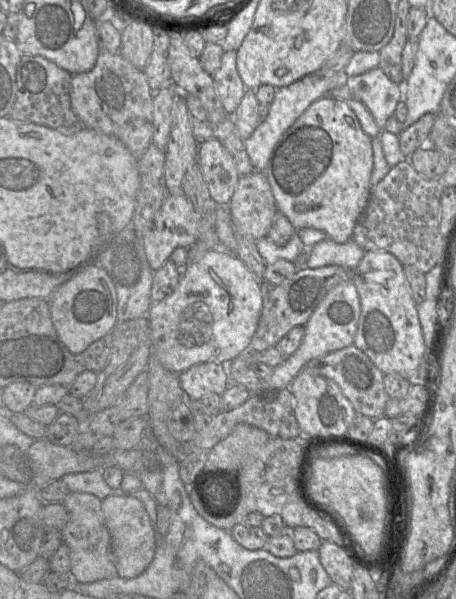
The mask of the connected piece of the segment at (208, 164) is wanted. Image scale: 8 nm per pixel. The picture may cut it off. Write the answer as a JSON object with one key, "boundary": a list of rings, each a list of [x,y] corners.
{"boundary":[[[212,138],[199,145],[198,164],[214,204],[228,206],[241,177],[231,154]]]}

